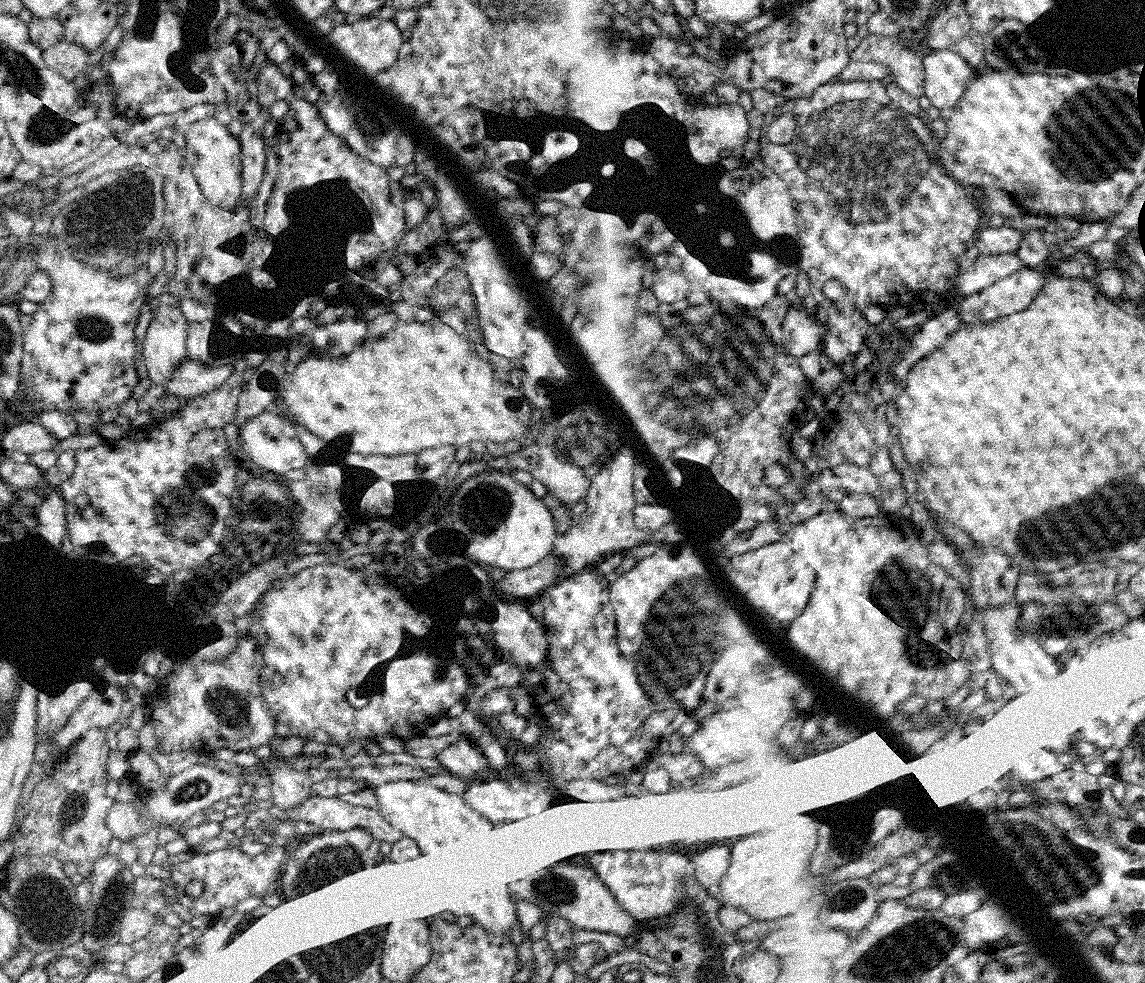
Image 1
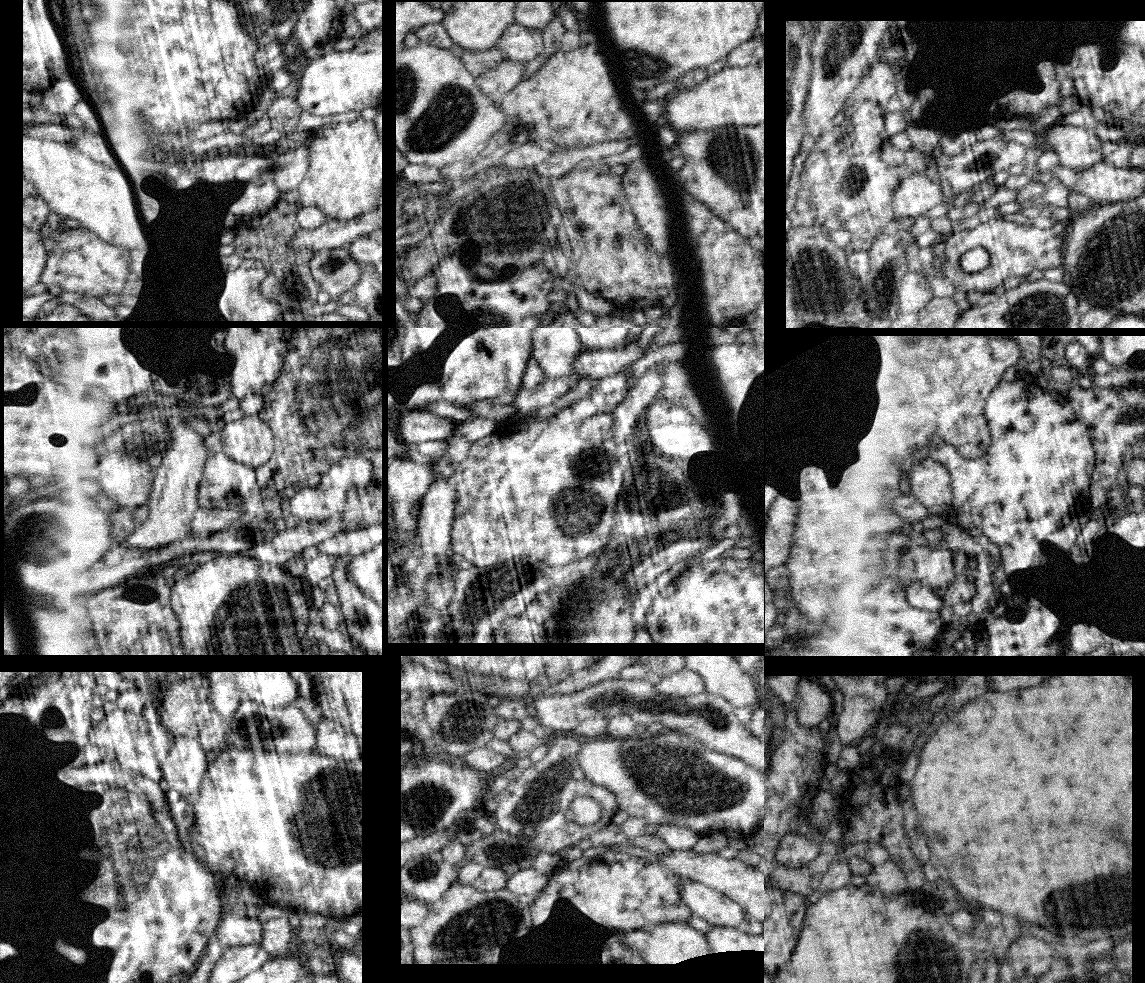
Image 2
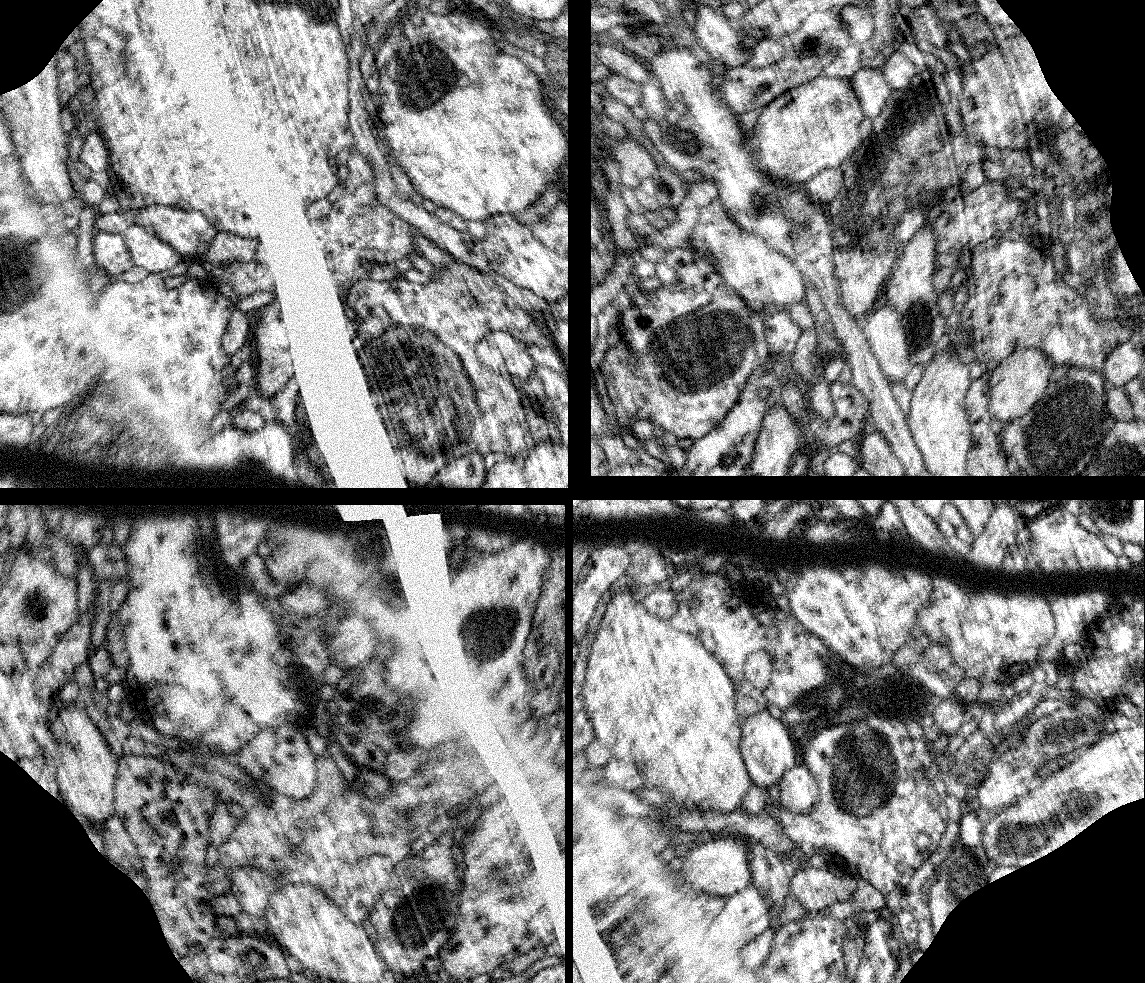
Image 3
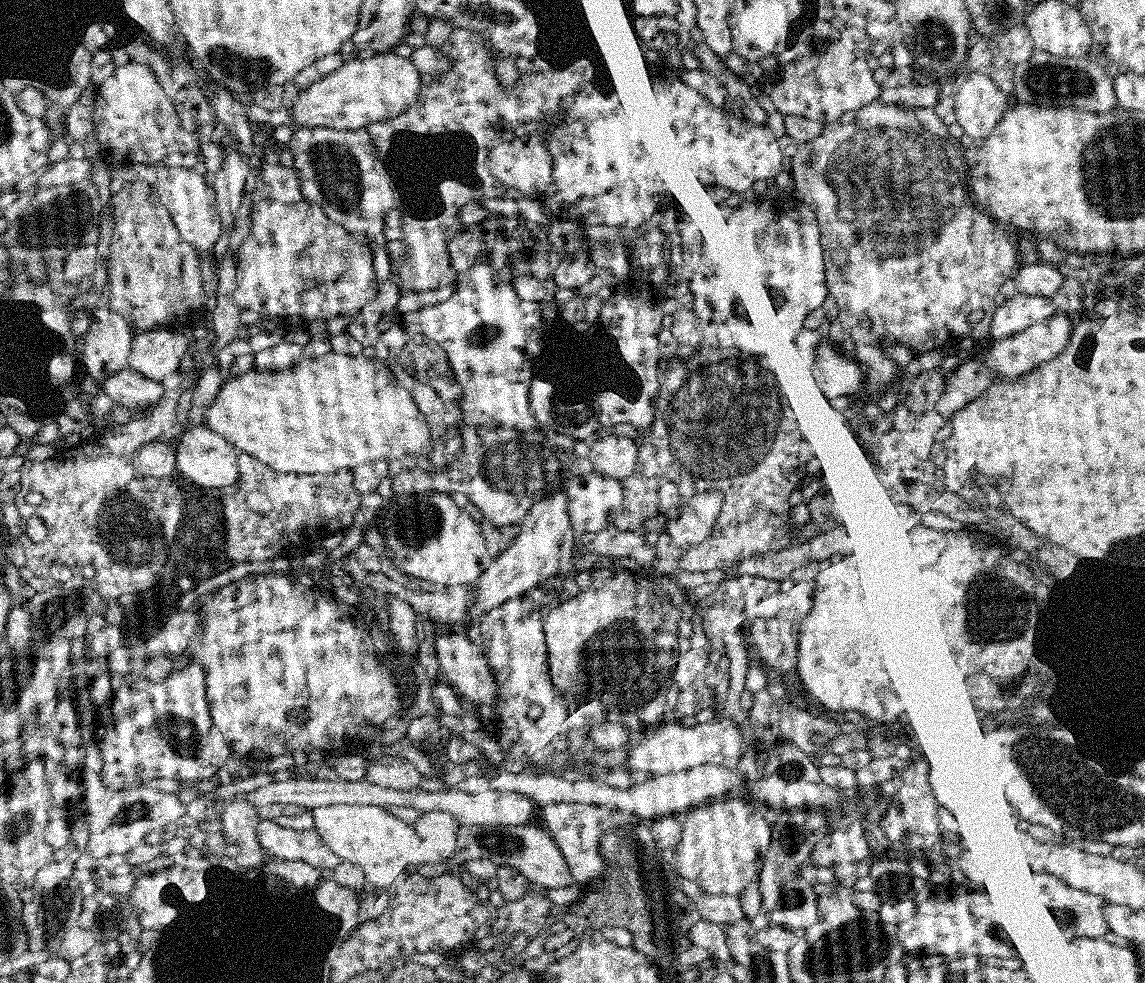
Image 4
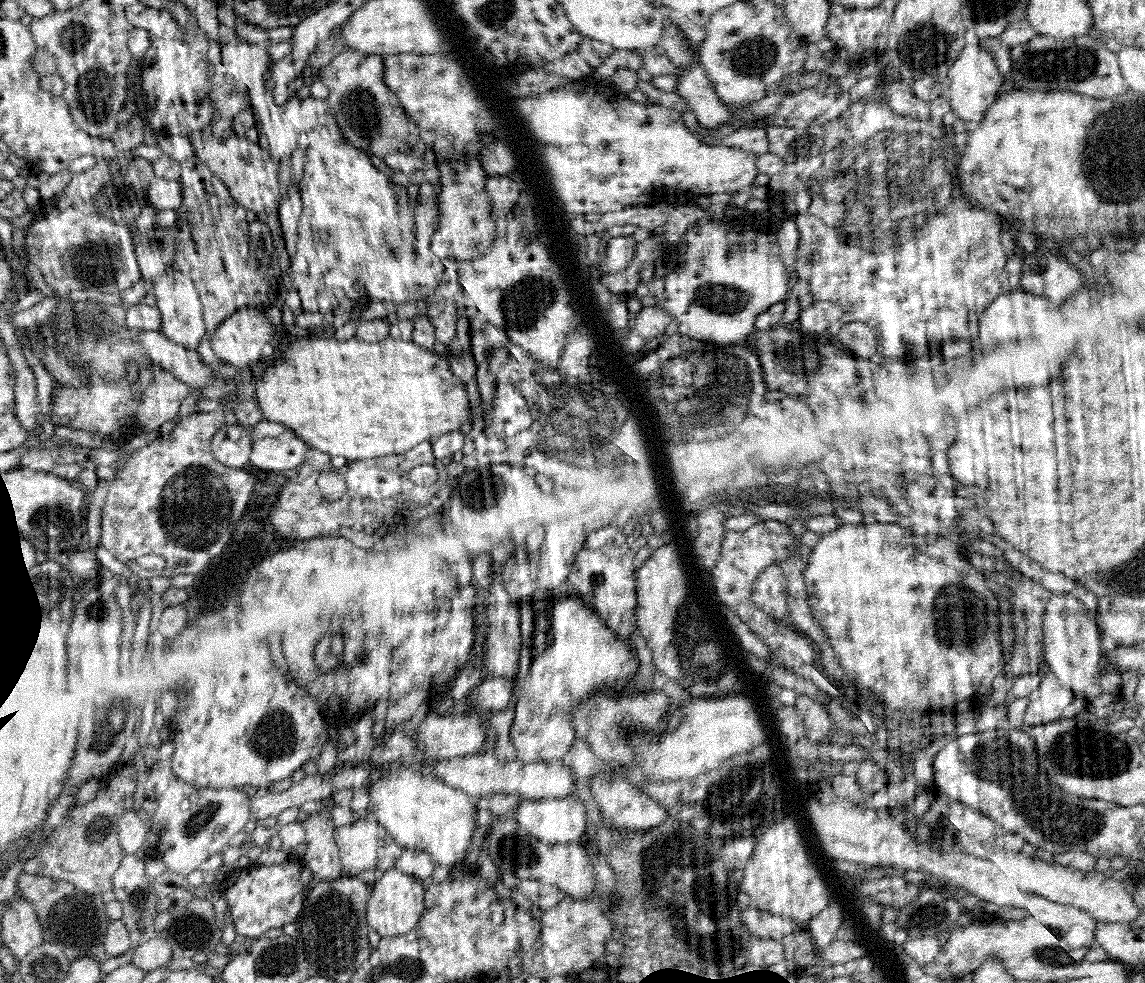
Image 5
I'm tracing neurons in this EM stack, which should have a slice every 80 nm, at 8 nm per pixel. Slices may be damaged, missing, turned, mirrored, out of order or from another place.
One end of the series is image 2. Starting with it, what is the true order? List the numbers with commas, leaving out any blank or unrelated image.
2, 1, 4, 3, 5

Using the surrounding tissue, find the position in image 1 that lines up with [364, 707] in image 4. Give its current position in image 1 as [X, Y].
[423, 688]

